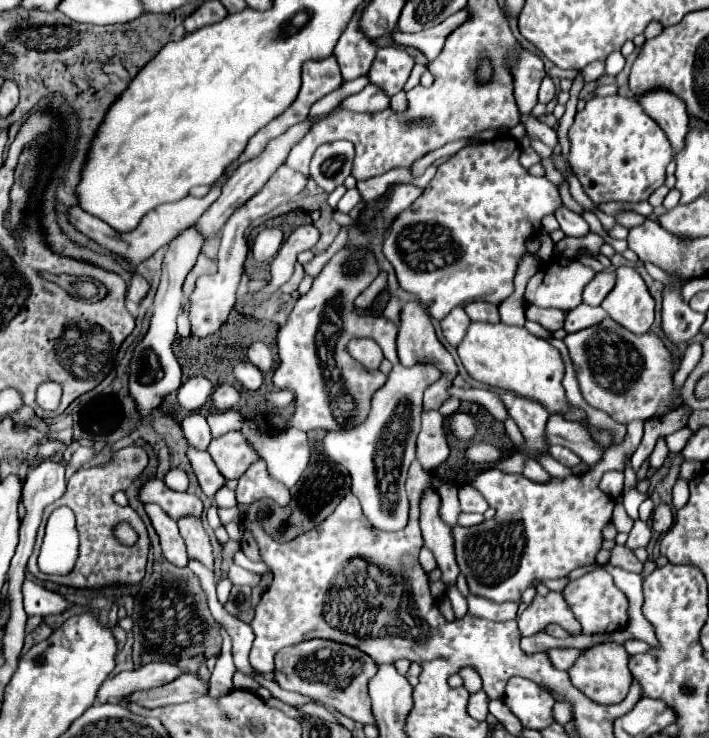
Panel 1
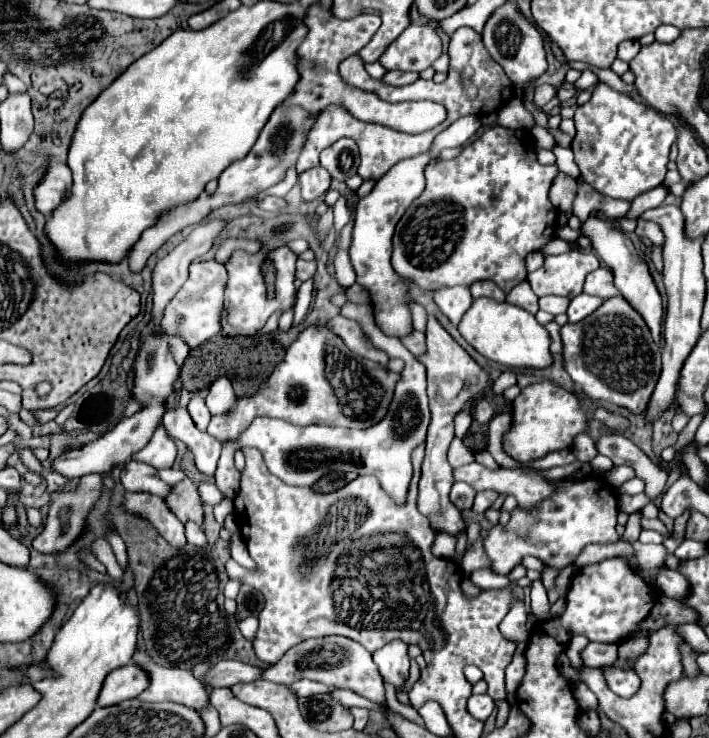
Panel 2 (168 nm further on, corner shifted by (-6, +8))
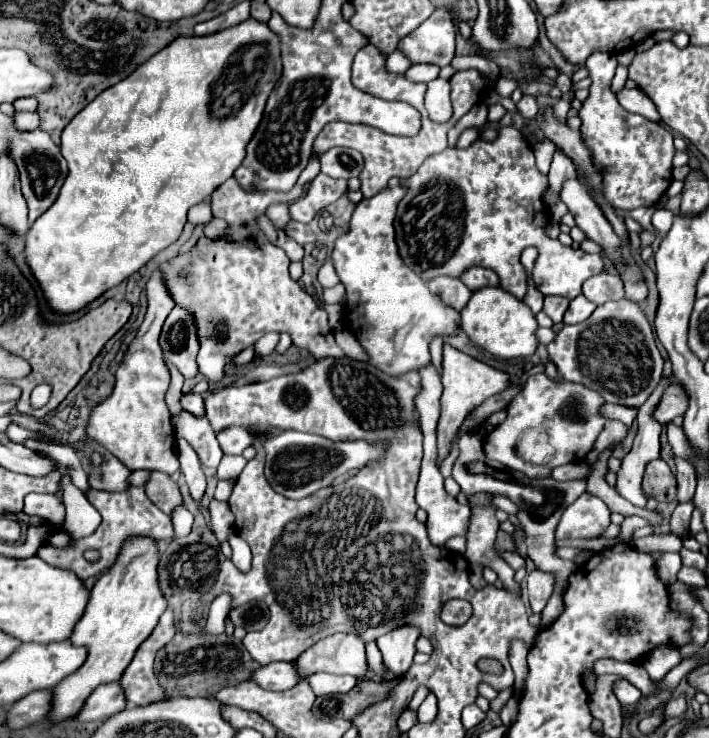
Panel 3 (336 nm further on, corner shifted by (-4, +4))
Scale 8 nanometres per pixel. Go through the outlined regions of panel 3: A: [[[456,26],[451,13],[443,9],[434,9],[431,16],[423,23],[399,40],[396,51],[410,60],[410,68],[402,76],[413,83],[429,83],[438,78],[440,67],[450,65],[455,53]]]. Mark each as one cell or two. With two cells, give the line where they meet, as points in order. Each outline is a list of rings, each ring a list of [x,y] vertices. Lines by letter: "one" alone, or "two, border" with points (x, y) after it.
A: two, border (412, 65), (421, 63), (434, 64), (439, 67)

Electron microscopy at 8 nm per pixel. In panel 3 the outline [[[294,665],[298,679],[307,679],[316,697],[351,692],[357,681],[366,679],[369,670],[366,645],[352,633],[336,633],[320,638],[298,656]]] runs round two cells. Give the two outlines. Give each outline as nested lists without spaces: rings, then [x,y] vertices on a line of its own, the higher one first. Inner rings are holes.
[[[336,633],[305,649],[294,661],[295,671],[300,680],[318,672],[333,675],[349,675],[363,680],[369,670],[366,645],[352,633]]]
[[[326,672],[312,674],[312,676],[308,676],[307,680],[316,697],[351,692],[358,681],[353,676],[326,674]]]

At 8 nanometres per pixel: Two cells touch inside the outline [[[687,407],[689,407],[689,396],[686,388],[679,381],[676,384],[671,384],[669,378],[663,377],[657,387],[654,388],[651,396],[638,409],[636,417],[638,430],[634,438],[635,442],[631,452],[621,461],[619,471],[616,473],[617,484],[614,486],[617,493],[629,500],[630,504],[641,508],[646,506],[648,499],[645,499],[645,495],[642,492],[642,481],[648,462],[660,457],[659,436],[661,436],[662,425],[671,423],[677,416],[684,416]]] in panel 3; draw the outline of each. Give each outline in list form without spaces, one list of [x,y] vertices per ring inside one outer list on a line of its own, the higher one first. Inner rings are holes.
[[[663,377],[659,381],[657,387],[654,388],[651,396],[649,396],[647,401],[638,409],[636,417],[638,430],[634,438],[635,442],[631,448],[631,452],[629,452],[629,454],[621,461],[619,471],[616,473],[617,484],[615,484],[614,488],[617,490],[617,493],[629,500],[630,504],[641,508],[645,507],[648,501],[648,499],[645,499],[645,495],[642,492],[642,481],[644,479],[646,465],[649,461],[656,460],[660,457],[659,436],[661,436],[663,426],[660,424],[660,421],[656,420],[656,408],[659,405],[665,390],[667,390],[669,386],[671,386],[671,380]]]
[[[677,381],[665,390],[656,408],[656,420],[660,421],[661,425],[671,423],[675,417],[684,416],[687,407],[689,407],[688,393],[686,388]]]

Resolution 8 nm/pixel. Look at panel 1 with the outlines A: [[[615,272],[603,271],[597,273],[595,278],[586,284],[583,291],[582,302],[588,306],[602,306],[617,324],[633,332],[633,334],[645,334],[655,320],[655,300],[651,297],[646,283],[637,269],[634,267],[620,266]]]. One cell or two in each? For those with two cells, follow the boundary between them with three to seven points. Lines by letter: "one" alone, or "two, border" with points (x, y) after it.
A: two, border (616, 271), (614, 286), (600, 304)

